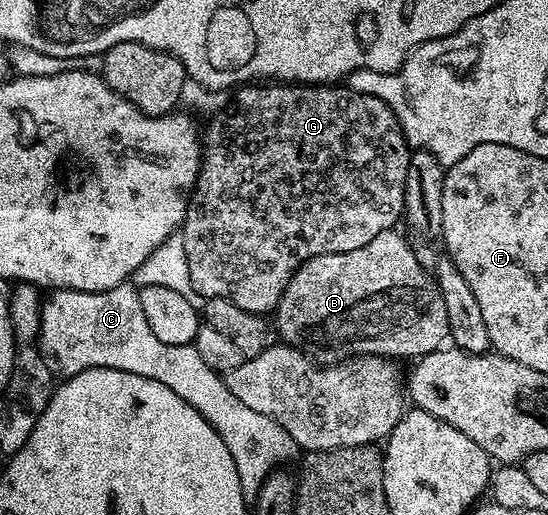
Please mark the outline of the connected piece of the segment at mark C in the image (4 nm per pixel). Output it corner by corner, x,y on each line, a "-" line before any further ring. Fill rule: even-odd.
130,282
103,292
67,288
51,291
42,301
42,321
36,345
48,370
55,377
65,378
89,368
111,368
164,382
168,390
176,390
176,394
180,394
180,398
184,398
184,402
224,438
224,446
228,446
228,454
232,454
232,462
236,462
243,494
247,498
257,497
271,473
285,465
282,464
285,460
293,458
296,453
294,440
284,426
244,406
244,402
228,390
225,379
200,358
193,343
169,345
160,342
144,318
138,291

